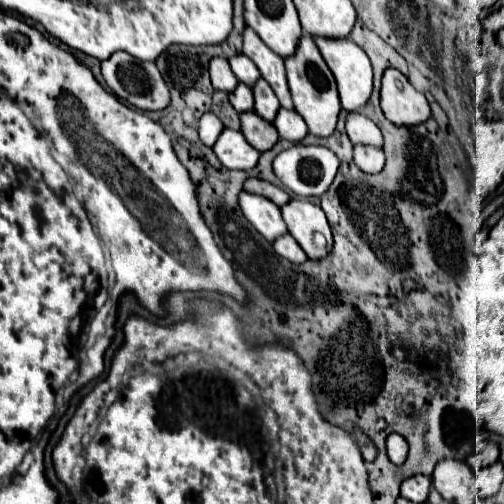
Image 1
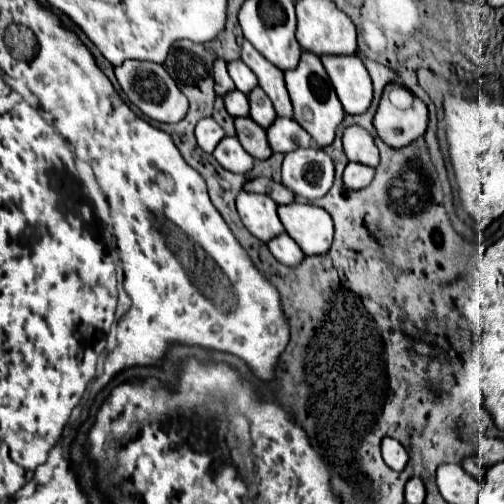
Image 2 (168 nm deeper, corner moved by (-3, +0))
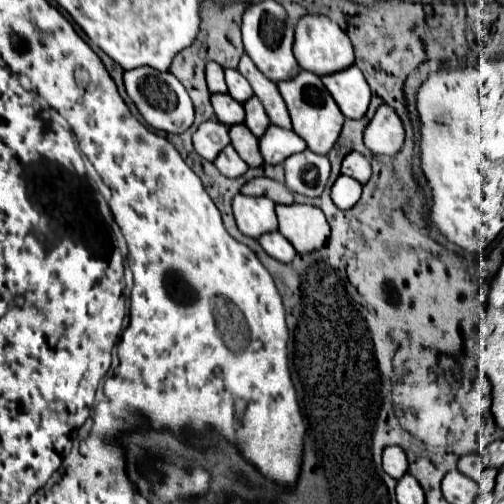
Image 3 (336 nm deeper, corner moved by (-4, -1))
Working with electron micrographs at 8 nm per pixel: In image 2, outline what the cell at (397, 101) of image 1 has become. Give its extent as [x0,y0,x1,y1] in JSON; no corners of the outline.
[373,88,429,148]

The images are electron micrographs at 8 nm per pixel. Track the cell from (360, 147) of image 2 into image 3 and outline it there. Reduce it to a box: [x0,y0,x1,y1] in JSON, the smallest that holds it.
[342,151,372,185]

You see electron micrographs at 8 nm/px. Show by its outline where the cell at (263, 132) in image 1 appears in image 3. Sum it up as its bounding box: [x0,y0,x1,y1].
[230,125,264,167]

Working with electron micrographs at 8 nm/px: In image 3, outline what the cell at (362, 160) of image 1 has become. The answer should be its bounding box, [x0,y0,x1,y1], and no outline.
[330,175,362,209]

